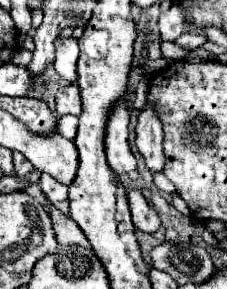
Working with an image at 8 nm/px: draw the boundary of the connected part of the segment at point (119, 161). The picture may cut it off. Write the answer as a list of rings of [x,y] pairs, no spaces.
[[[124,96],[120,106],[112,110],[114,114],[108,122],[108,140],[104,142],[108,164],[116,174],[128,174],[138,168],[138,160],[128,144],[128,120],[130,120],[128,106],[130,106],[128,96]]]

